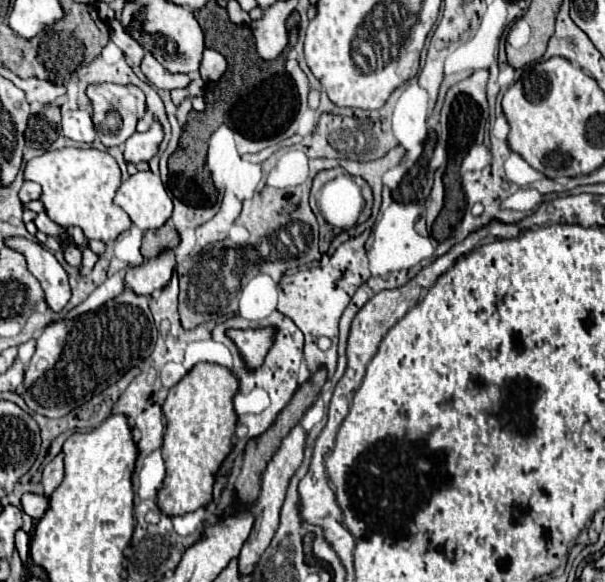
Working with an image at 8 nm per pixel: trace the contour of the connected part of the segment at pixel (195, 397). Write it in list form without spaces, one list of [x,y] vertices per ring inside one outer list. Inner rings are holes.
[[[200,362],[196,364],[176,386],[170,388],[166,402],[162,404],[162,412],[166,416],[166,430],[164,430],[164,444],[162,456],[166,460],[166,478],[162,488],[158,490],[158,508],[166,516],[182,516],[194,512],[212,502],[212,486],[214,474],[218,472],[220,464],[232,450],[232,436],[236,428],[236,416],[232,408],[234,388],[238,388],[238,380],[234,380],[232,372],[218,364]]]

